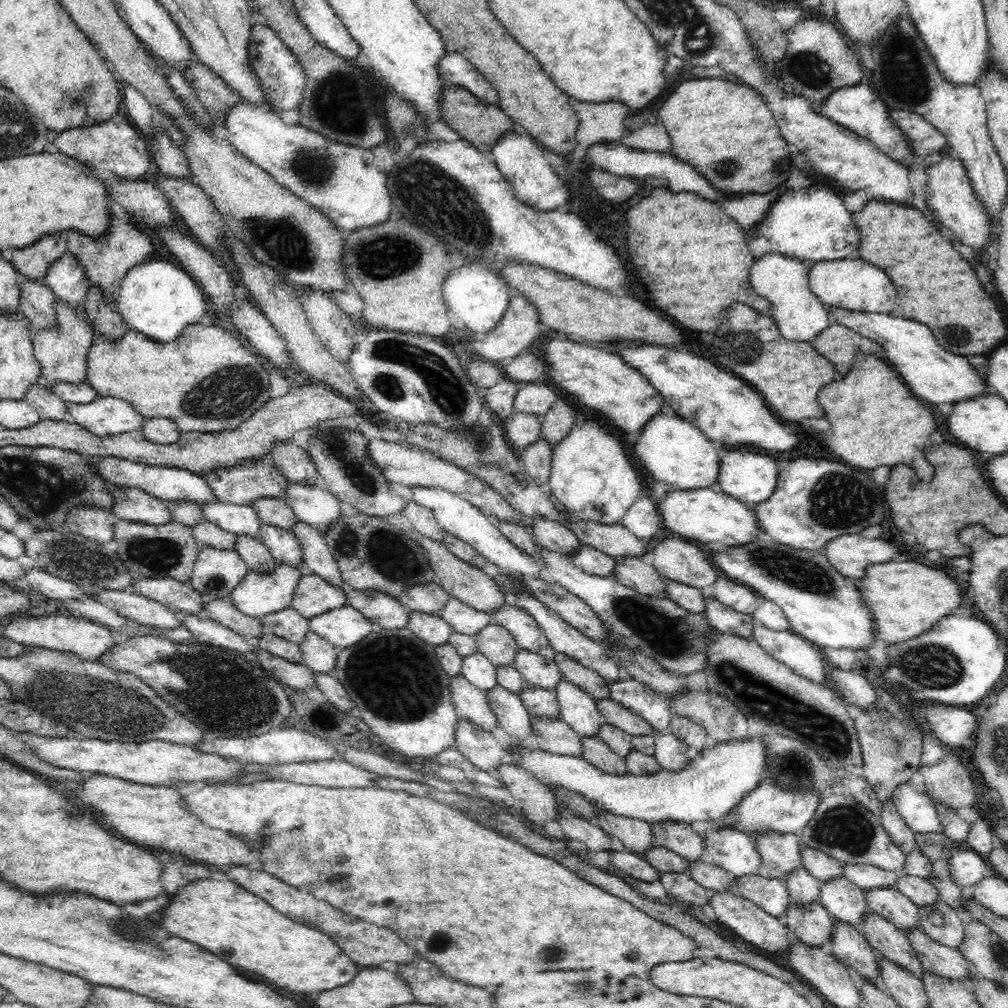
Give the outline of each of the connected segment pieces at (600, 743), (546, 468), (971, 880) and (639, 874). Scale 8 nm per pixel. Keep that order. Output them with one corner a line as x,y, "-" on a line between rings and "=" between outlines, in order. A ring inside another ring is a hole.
599,736
580,737
582,739
582,757
608,774
622,776
628,773
626,759
618,756
=
543,438
528,444
519,452
523,462
524,472
534,479
538,486
549,482
552,462
552,446
=
962,847
952,854
949,860
949,873
954,884
969,891
983,878
995,875
995,870
984,856
967,847
=
608,850
608,853
611,863
621,874
627,874
633,880
640,882
652,882
652,880
660,879
659,870
656,870
644,856
618,850

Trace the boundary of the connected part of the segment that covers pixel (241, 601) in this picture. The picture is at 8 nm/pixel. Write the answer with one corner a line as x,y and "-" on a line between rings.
277,562
276,569
272,573
258,574
256,572
249,572
244,577
244,580
234,587
229,599
232,600
234,607
242,614
260,619
262,616
266,616
266,614
272,614
272,612
278,612
291,607
296,586
298,586
300,578
305,574
303,566
290,567
284,563

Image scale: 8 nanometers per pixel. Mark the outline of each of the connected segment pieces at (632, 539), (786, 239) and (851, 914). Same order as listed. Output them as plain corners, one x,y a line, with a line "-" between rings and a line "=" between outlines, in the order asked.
556,503
562,511
565,524
580,540
582,545
588,545
612,559
639,559
645,555
647,542
630,533
621,522
618,524
602,524
591,520
580,520
573,516
564,506
=
824,186
786,192
768,211
758,230
771,244
771,252
813,264
820,260
859,258
860,231
840,196
=
845,876
828,880
828,882
820,882
820,903
824,905
824,908
834,920
843,920
856,927
862,924
862,919
860,918
867,912
864,891
853,882
850,882

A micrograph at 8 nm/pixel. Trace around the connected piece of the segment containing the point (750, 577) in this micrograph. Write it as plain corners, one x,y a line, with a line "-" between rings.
767,533
760,534
756,542
744,546
732,546
726,552
708,552
710,561
719,573
740,585
752,588
763,600
768,600
783,610
788,619
790,631
812,641
819,648
851,648
856,651
872,644
877,638
873,630
873,618
866,603
862,601
860,590
856,588
858,579
842,576
828,563
822,552
794,549
774,541

